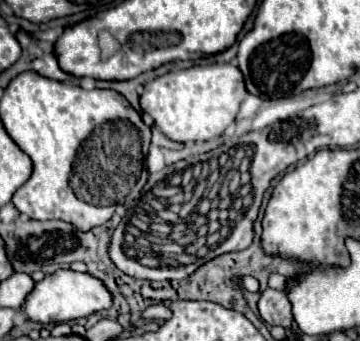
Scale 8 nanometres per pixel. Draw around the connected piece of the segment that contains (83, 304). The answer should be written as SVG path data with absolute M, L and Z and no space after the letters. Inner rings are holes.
M59 269L51 275L45 275L43 281L35 283L35 287L31 289L31 293L27 295L21 313L35 321L35 323L65 323L65 321L73 321L73 319L81 319L81 317L89 317L95 311L103 311L111 307L111 293L105 289L105 285L95 279L89 273L75 273L71 269Z

